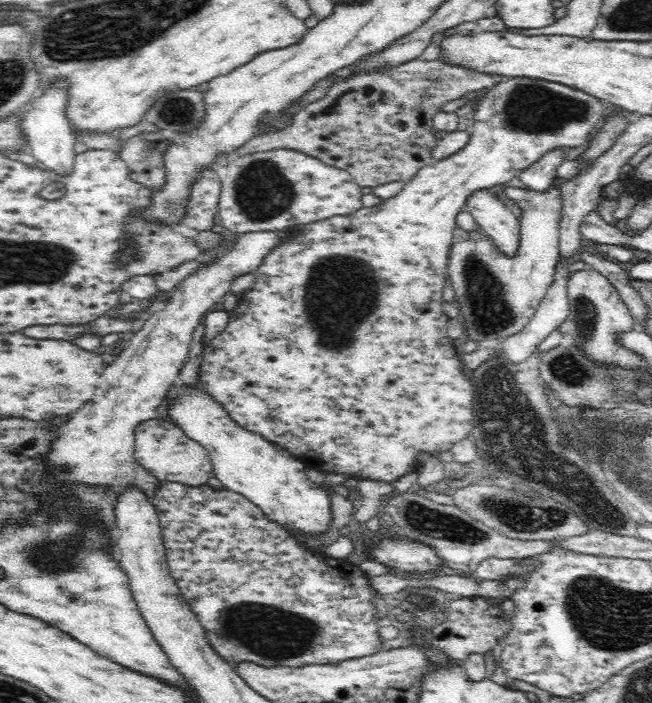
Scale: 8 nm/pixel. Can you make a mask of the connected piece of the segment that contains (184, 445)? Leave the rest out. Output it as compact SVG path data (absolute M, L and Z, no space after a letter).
M156 416L138 420L132 427L134 427L132 430L132 455L146 472L159 481L175 481L187 486L197 486L207 484L208 480L214 476L208 452L204 446L186 436L174 423L158 419Z

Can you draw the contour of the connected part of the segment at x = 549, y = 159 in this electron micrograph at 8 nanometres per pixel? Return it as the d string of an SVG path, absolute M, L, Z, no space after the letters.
M563 150L544 153L536 162L518 170L513 182L532 190L544 190L555 174L555 167L567 158Z

